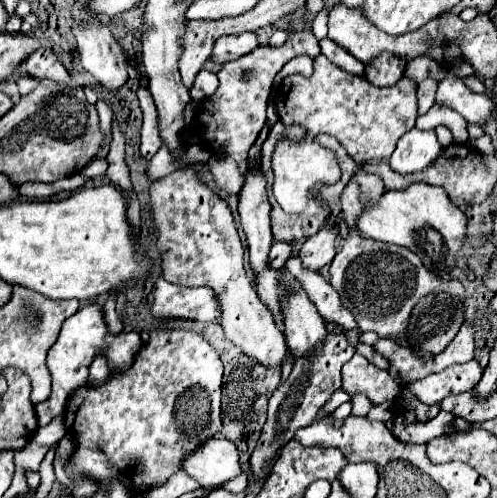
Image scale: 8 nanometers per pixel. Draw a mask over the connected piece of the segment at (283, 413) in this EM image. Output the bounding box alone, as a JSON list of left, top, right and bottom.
[249,333,355,481]

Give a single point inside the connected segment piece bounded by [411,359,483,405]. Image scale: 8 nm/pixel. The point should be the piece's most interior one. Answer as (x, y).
(460, 378)

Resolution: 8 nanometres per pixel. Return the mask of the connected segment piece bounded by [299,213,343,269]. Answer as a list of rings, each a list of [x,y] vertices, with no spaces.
[[[333,213],[319,229],[319,233],[315,233],[303,243],[299,257],[305,267],[321,269],[333,261],[333,257],[337,255],[335,241],[339,239],[339,233],[341,233],[341,221],[343,221],[341,213]]]

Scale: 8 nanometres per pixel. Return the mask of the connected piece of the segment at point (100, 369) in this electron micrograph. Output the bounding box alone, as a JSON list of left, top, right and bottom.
[89,353,111,385]

